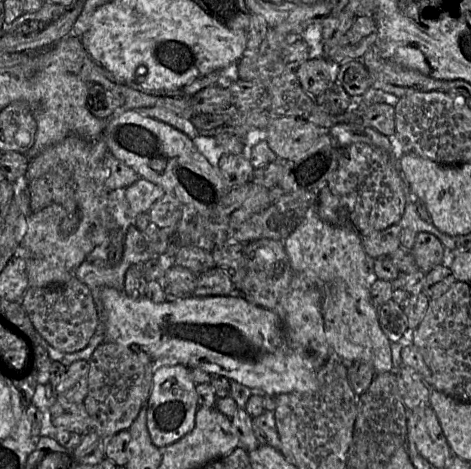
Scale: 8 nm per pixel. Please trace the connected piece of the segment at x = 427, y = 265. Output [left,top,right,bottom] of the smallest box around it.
[411,232,455,274]

